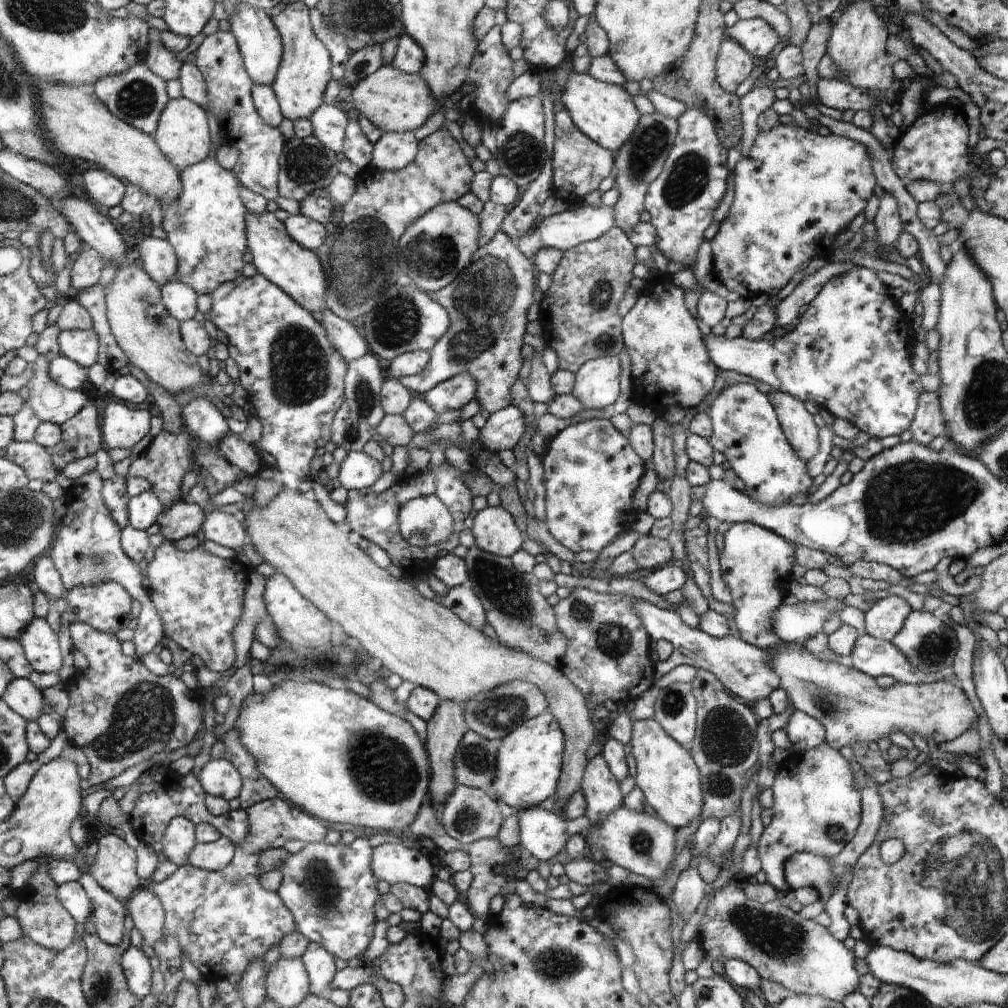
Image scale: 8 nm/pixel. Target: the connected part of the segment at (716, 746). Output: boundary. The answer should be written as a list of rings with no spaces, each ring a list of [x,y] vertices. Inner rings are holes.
[[[698,669],[691,683],[696,700],[700,700],[700,736],[695,736],[688,749],[692,759],[698,764],[704,792],[704,808],[702,814],[690,822],[690,826],[682,832],[692,835],[702,820],[716,818],[722,821],[728,816],[736,816],[740,812],[740,794],[744,788],[746,772],[758,762],[758,740],[756,736],[756,718],[738,698],[730,696],[730,692],[712,672]]]

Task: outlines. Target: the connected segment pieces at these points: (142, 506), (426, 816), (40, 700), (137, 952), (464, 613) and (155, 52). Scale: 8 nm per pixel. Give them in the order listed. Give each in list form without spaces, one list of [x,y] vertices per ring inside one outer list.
[[[152,491],[142,492],[139,496],[134,496],[127,505],[129,522],[128,526],[140,531],[157,523],[163,512],[163,506],[156,494]]]
[[[426,794],[426,800],[424,800],[424,804],[422,804],[422,808],[420,808],[417,819],[414,821],[414,824],[412,824],[412,828],[409,829],[415,835],[431,839],[436,846],[445,852],[450,852],[454,849],[460,849],[466,853],[469,851],[469,844],[462,844],[446,834],[441,820],[437,819],[437,810],[434,810],[434,808],[430,806],[428,794]]]
[[[16,678],[8,688],[4,699],[28,722],[36,722],[44,715],[44,706],[47,701],[44,691],[28,678]]]
[[[129,947],[124,952],[124,976],[127,978],[128,988],[136,998],[142,1000],[151,994],[151,979],[154,970],[150,966],[149,953],[141,948]]]
[[[468,586],[449,588],[450,592],[442,598],[442,604],[451,609],[456,616],[462,617],[466,624],[472,624],[477,630],[482,630],[487,624],[487,612],[483,602]]]
[[[149,24],[148,28],[150,32],[150,47],[147,49],[147,56],[144,60],[146,66],[166,82],[178,79],[183,62],[178,61],[176,54],[172,50],[167,50],[166,46],[162,44],[158,29],[150,27]]]

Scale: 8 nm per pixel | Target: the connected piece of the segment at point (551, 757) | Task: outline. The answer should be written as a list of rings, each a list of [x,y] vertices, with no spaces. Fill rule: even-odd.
[[[550,710],[516,727],[500,741],[497,750],[496,772],[491,784],[496,800],[502,800],[517,811],[539,806],[546,801],[558,788],[566,746],[567,737]]]

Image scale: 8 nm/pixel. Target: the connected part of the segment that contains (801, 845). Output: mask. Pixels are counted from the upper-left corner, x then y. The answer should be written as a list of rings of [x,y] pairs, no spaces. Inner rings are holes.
[[[826,742],[802,754],[790,754],[775,772],[773,820],[764,828],[756,844],[760,864],[769,883],[784,896],[794,898],[805,907],[818,901],[814,888],[789,893],[784,880],[784,864],[798,852],[812,852],[832,860],[856,836],[860,824],[860,794],[852,782],[852,768],[840,752]]]

